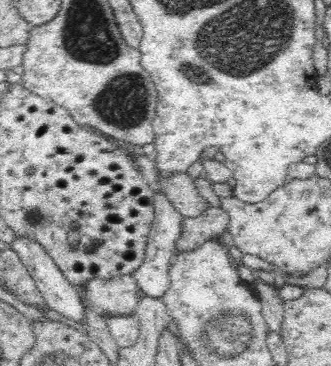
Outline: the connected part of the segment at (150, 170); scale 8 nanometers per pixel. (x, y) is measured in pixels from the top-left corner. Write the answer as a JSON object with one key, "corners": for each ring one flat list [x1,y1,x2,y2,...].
{"corners":[[137,153,134,155,135,163,138,164,148,186,155,192,163,192,183,217,198,216,210,206,198,194,193,179,187,173,172,173,162,177,162,173,156,169,154,157]]}

